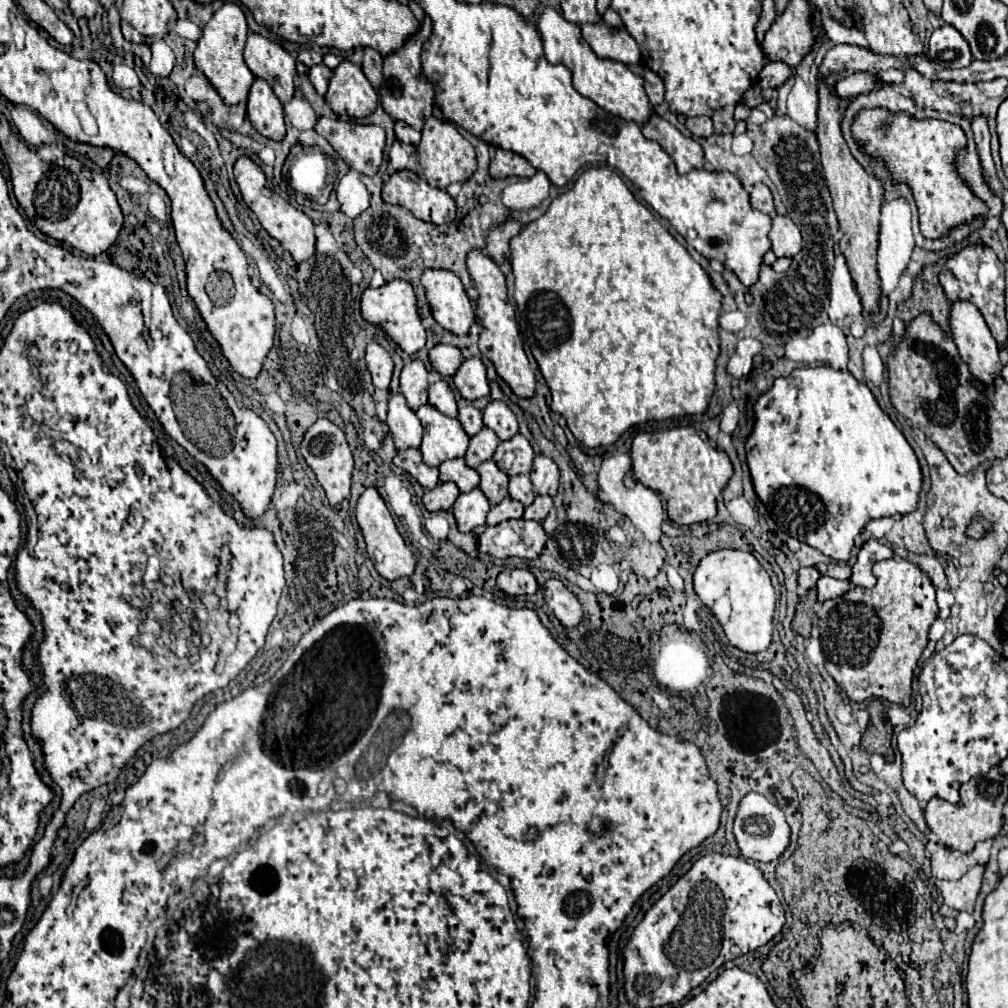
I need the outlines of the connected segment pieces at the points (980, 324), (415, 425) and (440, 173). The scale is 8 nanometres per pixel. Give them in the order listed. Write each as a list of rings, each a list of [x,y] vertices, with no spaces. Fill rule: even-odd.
[[[968,301],[952,303],[952,309],[950,309],[950,327],[952,327],[954,341],[956,341],[956,347],[960,351],[960,357],[968,363],[972,377],[976,381],[984,383],[986,387],[994,385],[996,373],[1000,371],[1000,365],[998,365],[998,345],[996,345],[994,337],[990,335],[990,329],[988,329],[982,313],[972,303],[968,303]]]
[[[400,393],[390,397],[388,403],[388,427],[394,439],[396,449],[420,447],[422,441],[422,425],[412,409],[408,409],[404,397]]]
[[[428,117],[422,129],[422,141],[418,145],[418,157],[420,167],[424,169],[424,175],[432,187],[446,189],[454,181],[468,181],[472,173],[476,171],[476,151],[474,147],[458,133],[458,129],[452,123],[438,121],[436,117]]]

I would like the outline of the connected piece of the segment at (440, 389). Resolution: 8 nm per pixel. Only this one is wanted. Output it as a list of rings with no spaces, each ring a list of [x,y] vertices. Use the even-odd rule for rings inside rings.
[[[436,381],[434,385],[430,385],[428,389],[428,403],[434,405],[440,413],[448,415],[448,417],[456,417],[458,409],[456,409],[456,399],[452,389],[448,387],[446,381]]]

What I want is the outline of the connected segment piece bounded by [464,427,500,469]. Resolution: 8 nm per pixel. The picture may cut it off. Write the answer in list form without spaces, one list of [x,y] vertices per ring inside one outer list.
[[[484,427],[478,435],[474,435],[470,439],[470,447],[468,447],[466,455],[464,455],[466,465],[472,467],[472,469],[476,469],[480,463],[492,459],[498,443],[500,443],[500,439],[496,437],[496,433],[492,433],[492,429]]]

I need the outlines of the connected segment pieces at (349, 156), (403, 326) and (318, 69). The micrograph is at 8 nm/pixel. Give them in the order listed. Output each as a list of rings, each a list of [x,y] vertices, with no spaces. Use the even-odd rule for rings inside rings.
[[[320,117],[314,131],[334,147],[350,169],[368,177],[378,173],[386,141],[382,127]]]
[[[390,281],[378,289],[368,287],[362,293],[360,313],[362,313],[364,321],[378,325],[408,355],[420,351],[426,343],[426,331],[420,323],[420,315],[418,315],[418,307],[416,307],[416,295],[412,291],[412,285],[408,285],[408,281]]]
[[[314,65],[314,67],[310,67],[310,71],[308,71],[308,79],[310,79],[310,83],[314,85],[314,89],[316,89],[318,95],[324,95],[324,93],[326,93],[330,77],[332,77],[332,71],[330,71],[326,65]]]

